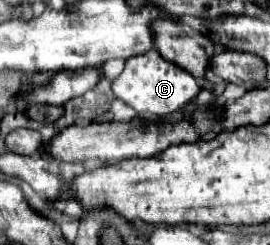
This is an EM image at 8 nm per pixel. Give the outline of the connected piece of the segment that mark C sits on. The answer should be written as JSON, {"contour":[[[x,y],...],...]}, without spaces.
{"contour":[[[151,49],[145,55],[137,55],[127,59],[123,73],[113,81],[113,93],[117,99],[131,105],[139,117],[151,119],[151,117],[167,117],[173,113],[179,113],[193,97],[197,97],[201,91],[199,83],[193,75],[185,73],[185,69],[179,69],[171,61],[165,61],[157,49]]]}

